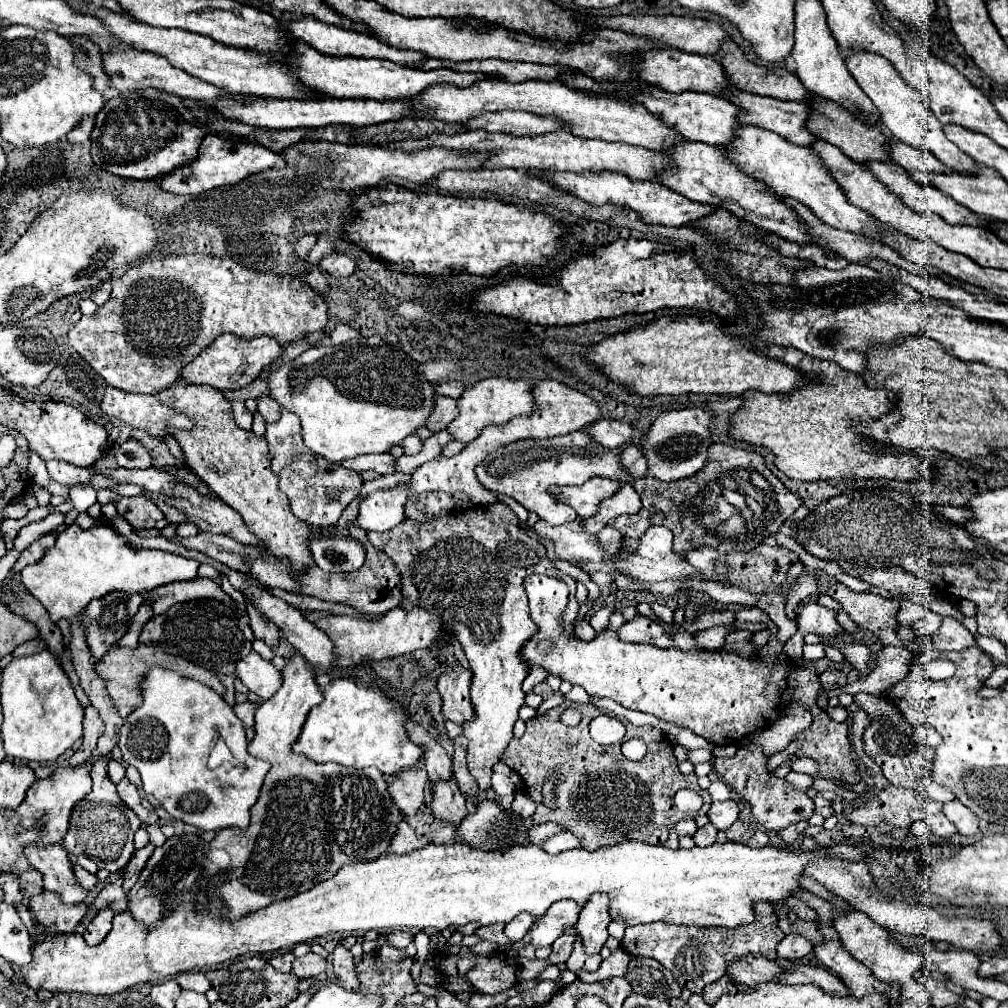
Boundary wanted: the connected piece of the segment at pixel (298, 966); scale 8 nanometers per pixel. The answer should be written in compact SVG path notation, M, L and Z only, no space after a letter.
M306 953L304 957L294 959L294 965L292 965L292 975L296 975L298 979L316 977L322 971L326 971L326 959L316 953Z

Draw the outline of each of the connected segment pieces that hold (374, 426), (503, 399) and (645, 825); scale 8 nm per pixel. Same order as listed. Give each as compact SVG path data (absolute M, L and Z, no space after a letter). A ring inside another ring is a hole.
M360 337L342 345L322 341L298 359L278 367L270 375L268 385L270 397L300 417L306 447L330 463L342 463L344 459L364 453L384 453L400 445L408 435L416 433L418 427L426 427L436 399L436 389L424 379L420 363L380 337Z
M490 377L482 379L476 385L468 387L458 399L458 417L448 425L450 435L456 441L470 443L474 441L486 425L504 425L514 417L526 417L534 411L534 385L528 379L508 379L508 377Z
M570 703L548 711L556 713L554 717L538 715L526 723L526 733L522 737L512 737L504 755L502 763L506 763L510 769L518 771L524 781L524 789L530 793L530 797L536 801L536 813L532 815L534 823L554 821L562 825L564 829L572 831L580 841L584 849L596 851L604 847L614 847L624 841L642 841L648 845L664 845L668 839L668 829L676 825L682 819L694 819L700 813L708 813L710 809L710 795L708 791L700 789L694 775L682 775L678 769L678 761L672 755L672 743L668 737L654 727L636 727L626 721L626 739L640 737L648 745L648 753L642 761L628 761L620 753L620 743L602 747L594 743L588 735L588 723L596 717L596 711L592 711L592 705L584 703ZM564 705L576 707L582 713L582 721L576 727L566 727L558 719L558 713L564 711ZM548 771L560 771L564 779L556 787L556 803L558 809L552 811L544 807L538 801L538 795L542 791L544 777ZM680 789L694 789L702 795L704 805L696 813L680 813L680 809L674 805L674 795Z

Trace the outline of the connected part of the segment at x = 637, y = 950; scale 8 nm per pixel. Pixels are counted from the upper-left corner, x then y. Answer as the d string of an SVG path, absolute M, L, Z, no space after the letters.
M758 901L754 903L756 919L750 925L740 925L736 929L728 927L684 927L670 923L648 923L648 925L630 925L626 927L622 949L630 955L652 957L660 961L666 969L672 971L674 979L680 987L690 989L692 993L700 993L706 985L718 981L726 975L730 963L746 955L762 955L768 959L776 959L776 947L784 939L784 931L778 927L776 911L770 903Z

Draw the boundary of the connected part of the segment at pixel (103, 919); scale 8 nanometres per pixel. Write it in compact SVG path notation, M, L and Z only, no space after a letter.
M106 907L106 909L98 911L98 915L90 921L90 925L88 925L86 931L84 931L84 939L86 939L88 945L100 943L100 941L108 935L108 931L110 931L110 927L112 927L114 915L116 915L116 911L114 911L112 907Z

